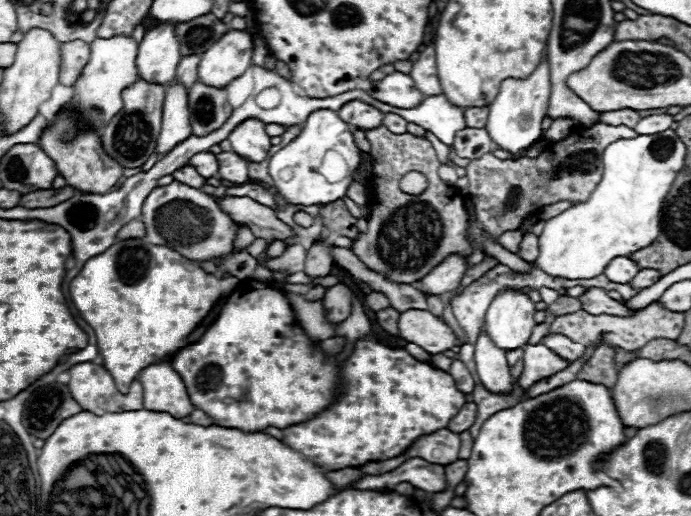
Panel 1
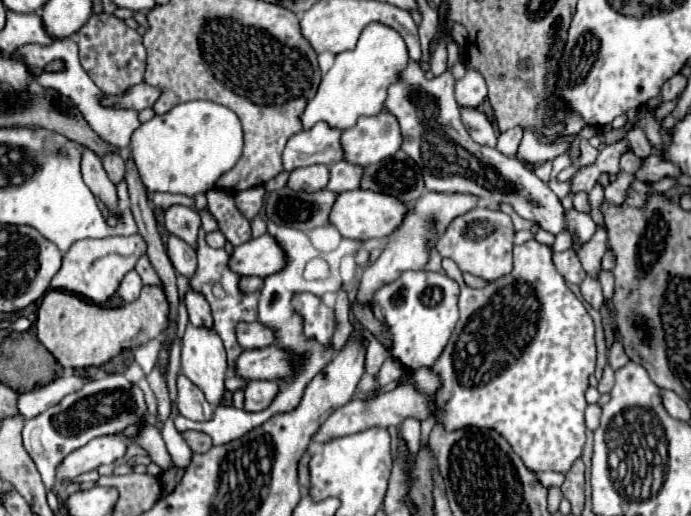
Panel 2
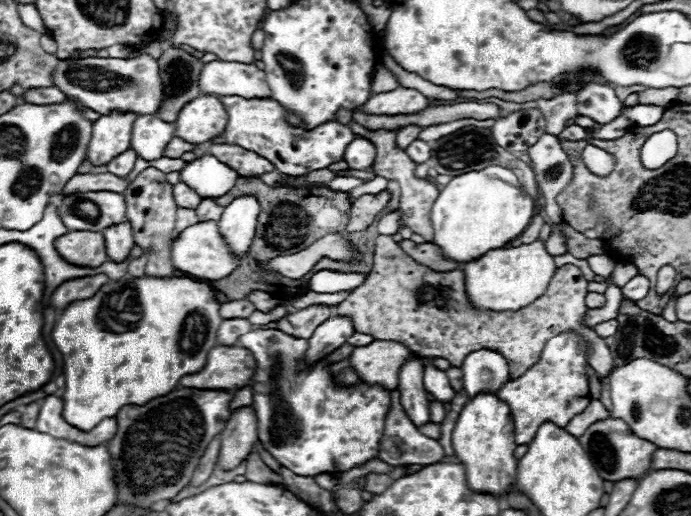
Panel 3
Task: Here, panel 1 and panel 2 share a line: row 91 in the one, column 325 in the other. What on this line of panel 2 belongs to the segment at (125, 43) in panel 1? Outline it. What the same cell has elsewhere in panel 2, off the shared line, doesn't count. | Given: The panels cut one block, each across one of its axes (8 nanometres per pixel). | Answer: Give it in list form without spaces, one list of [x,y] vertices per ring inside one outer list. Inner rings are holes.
[[[370,24],[362,32],[356,48],[338,54],[334,66],[322,76],[316,96],[300,114],[304,130],[310,130],[316,122],[326,122],[330,128],[346,130],[356,126],[360,116],[380,114],[386,100],[386,88],[398,80],[398,72],[406,62],[408,50],[402,36],[384,24]]]

